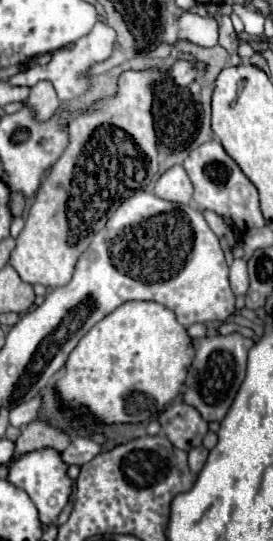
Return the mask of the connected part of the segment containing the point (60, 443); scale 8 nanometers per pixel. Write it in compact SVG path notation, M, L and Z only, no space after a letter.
M30 422L26 428L22 428L24 434L24 446L18 448L18 454L28 454L34 450L42 450L42 448L52 448L56 452L62 452L68 448L70 438L66 432L56 430L44 422Z

